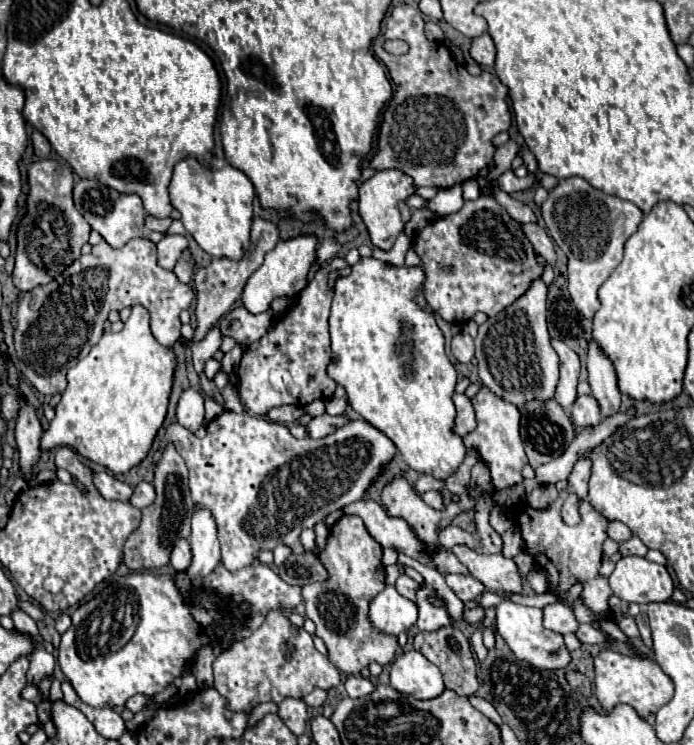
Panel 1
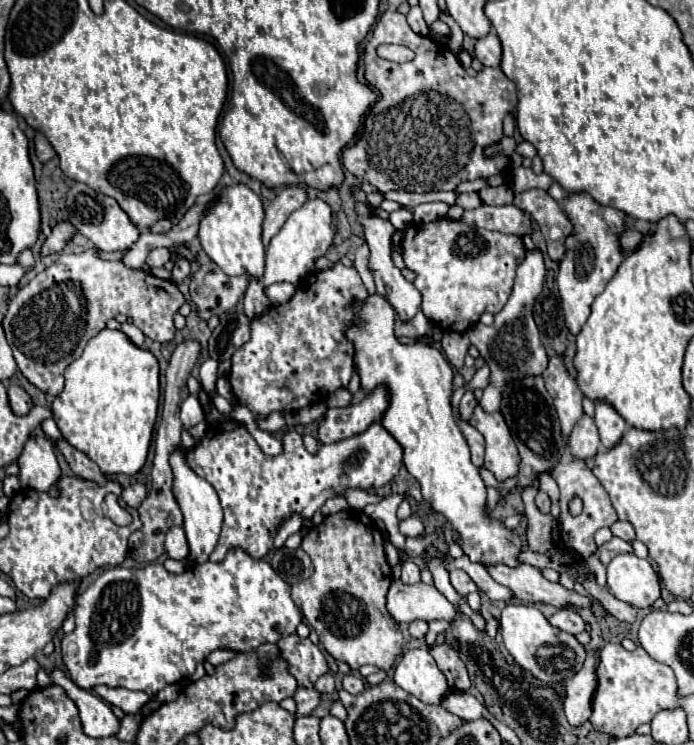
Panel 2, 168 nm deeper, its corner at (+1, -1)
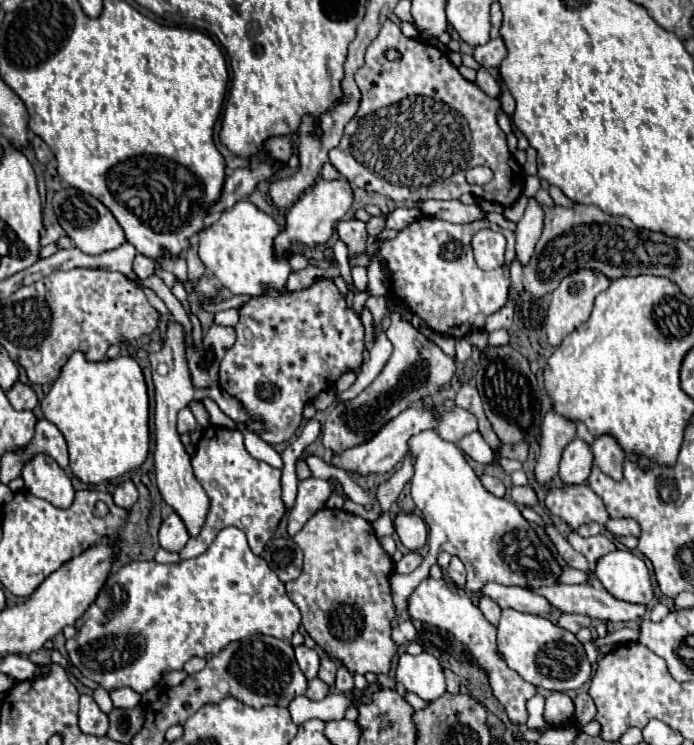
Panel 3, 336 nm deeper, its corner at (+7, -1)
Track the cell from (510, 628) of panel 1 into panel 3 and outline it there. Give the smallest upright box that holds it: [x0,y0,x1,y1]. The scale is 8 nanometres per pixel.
[498,609,590,691]

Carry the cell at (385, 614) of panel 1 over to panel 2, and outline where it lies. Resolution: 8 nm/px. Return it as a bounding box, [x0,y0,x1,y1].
[388,579,456,623]

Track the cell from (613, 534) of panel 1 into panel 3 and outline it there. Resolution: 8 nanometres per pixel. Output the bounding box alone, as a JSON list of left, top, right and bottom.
[606,519,640,537]

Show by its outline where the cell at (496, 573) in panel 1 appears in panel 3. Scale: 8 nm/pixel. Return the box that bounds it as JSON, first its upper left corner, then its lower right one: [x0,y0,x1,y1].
[526,585,646,621]

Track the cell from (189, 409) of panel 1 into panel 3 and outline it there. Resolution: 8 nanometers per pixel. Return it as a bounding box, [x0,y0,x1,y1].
[178,407,196,433]

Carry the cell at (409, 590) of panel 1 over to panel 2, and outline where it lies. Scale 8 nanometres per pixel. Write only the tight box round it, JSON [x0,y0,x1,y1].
[402,561,420,585]

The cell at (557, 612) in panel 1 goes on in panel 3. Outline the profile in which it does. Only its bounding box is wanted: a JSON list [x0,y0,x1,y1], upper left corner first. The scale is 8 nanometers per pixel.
[558,613,590,633]

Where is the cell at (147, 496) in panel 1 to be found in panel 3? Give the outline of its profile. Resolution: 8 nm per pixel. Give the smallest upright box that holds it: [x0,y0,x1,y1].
[112,481,138,509]

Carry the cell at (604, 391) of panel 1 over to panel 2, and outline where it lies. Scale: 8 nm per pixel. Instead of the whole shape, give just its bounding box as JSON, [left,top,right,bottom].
[594,401,628,449]

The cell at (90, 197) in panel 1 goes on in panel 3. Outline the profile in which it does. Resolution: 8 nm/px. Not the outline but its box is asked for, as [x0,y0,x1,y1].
[52,187,126,255]

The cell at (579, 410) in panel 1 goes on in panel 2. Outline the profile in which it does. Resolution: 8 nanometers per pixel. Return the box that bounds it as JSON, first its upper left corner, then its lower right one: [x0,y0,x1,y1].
[568,415,600,461]

